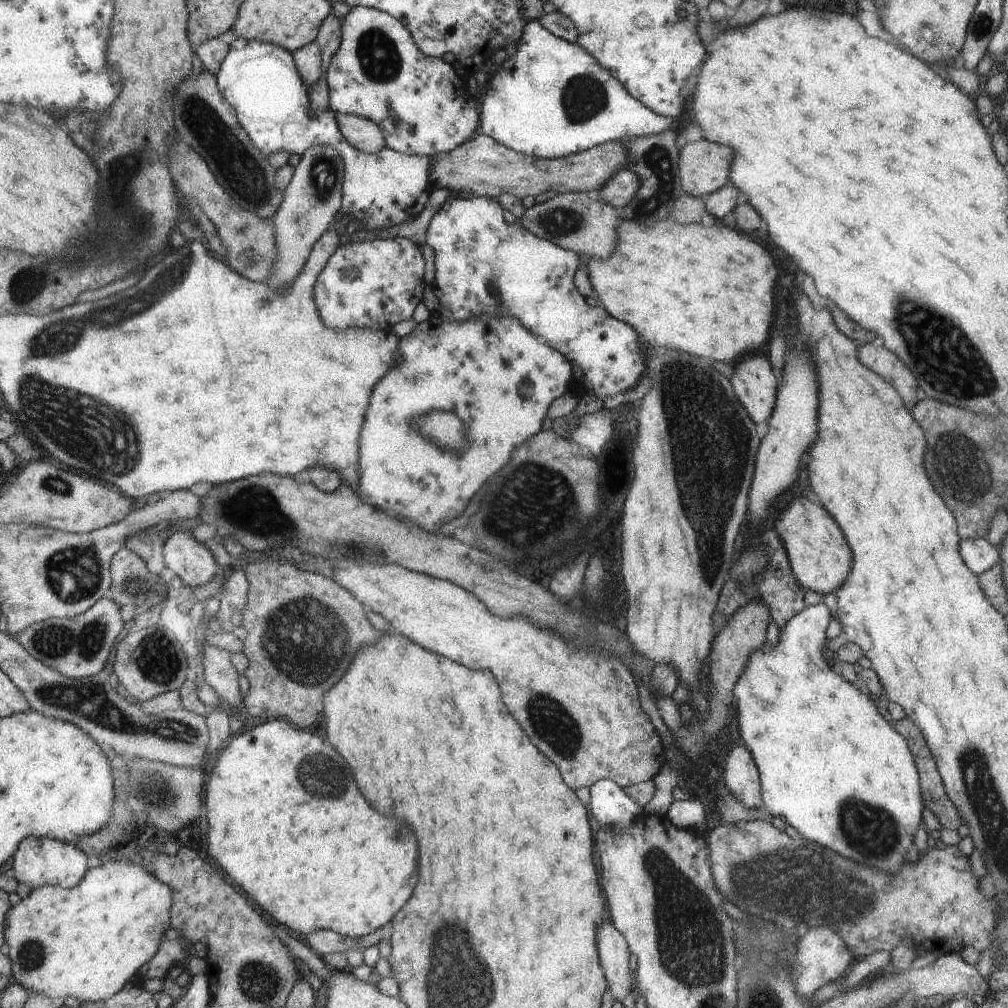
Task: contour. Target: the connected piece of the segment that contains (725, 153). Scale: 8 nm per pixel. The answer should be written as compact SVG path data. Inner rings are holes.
M706 139L693 141L679 150L678 176L683 191L699 198L729 184L732 150Z

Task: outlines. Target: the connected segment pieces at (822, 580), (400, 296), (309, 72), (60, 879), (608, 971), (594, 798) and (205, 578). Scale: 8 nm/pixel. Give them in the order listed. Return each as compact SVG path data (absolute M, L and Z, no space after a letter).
M795 497L774 523L774 530L783 542L790 566L798 582L806 590L825 595L835 590L847 579L851 567L852 554L844 533L830 514L810 502L808 498Z
M389 238L368 241L345 240L328 259L313 288L314 300L322 322L331 329L365 328L389 333L401 320L410 320L419 302L423 302L424 258L421 247L412 240Z
M314 40L314 42L296 49L292 56L304 84L308 85L309 90L315 87L325 76L319 44Z
M29 836L18 843L16 852L12 856L14 858L13 873L19 883L26 884L31 890L46 885L58 885L63 889L71 889L80 884L89 869L86 865L87 857L87 854L72 843L50 837Z
M604 921L598 928L598 954L605 979L614 999L621 1002L635 991L634 973L630 969L631 952L626 939L611 921Z
M608 779L597 780L590 787L590 796L588 807L599 826L614 834L620 834L644 810L621 786Z
M172 531L170 538L165 542L163 549L165 566L178 575L187 587L201 587L208 584L214 578L218 570L214 556L208 551L203 543L197 542L192 533Z

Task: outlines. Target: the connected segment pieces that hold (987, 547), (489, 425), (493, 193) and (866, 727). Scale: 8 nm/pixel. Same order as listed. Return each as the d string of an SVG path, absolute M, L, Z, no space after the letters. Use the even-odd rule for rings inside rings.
M984 537L960 539L959 553L964 564L975 574L979 575L985 570L991 569L999 562L997 547L992 546Z
M432 312L429 319L418 323L412 333L400 338L399 360L372 390L360 433L357 494L366 504L406 522L416 523L425 531L436 532L434 528L466 508L480 486L510 460L512 450L542 430L550 405L567 392L566 386L572 380L571 362L514 318L486 316L486 322L488 326L484 326L484 316L462 322L447 321ZM430 410L456 412L464 422L470 440L466 454L462 452L460 458L452 456L414 432L410 426L412 418Z
M479 132L468 142L457 146L453 151L428 157L431 160L429 180L442 189L462 194L472 192L474 197L494 197L509 194L523 199L524 196L542 194L542 192L567 193L586 190L595 194L599 186L608 180L612 173L625 168L627 147L624 142L601 144L576 154L554 159L541 159L522 154L504 146L490 136Z
M825 603L806 606L801 611L796 611L783 624L779 630L775 647L769 647L765 643L748 657L747 663L733 688L733 696L736 698L734 712L738 714L736 718L738 718L740 738L756 763L761 782L761 797L768 814L772 817L780 816L786 824L796 828L799 835L824 846L824 848L834 850L836 854L840 854L844 858L850 858L850 860L864 864L864 866L870 866L870 868L898 872L901 864L907 860L906 853L914 846L914 833L920 826L920 822L923 821L922 810L925 804L921 795L919 774L907 740L878 713L876 705L869 697L862 694L844 677L838 676L838 672L830 669L831 667L824 660L822 652L824 652L824 645L826 646L828 642L826 628L828 628L829 620L833 616L834 614Z

